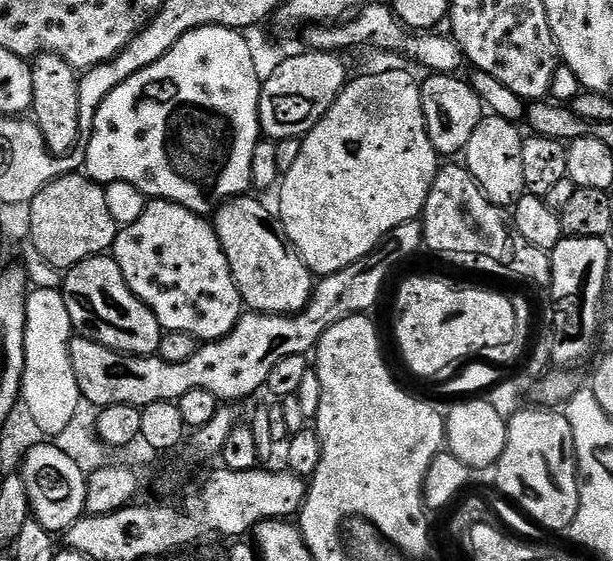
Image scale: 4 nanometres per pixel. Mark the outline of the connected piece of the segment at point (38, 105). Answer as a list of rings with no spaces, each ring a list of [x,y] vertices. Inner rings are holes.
[[[39,55],[32,60],[33,105],[31,108],[39,138],[54,155],[67,155],[78,146],[77,138],[83,135],[81,129],[81,106],[77,96],[78,72],[67,65],[58,55]]]

